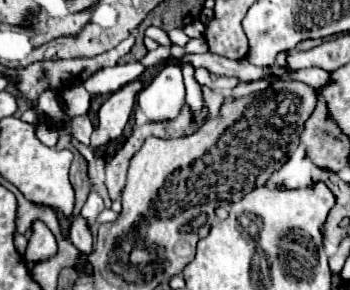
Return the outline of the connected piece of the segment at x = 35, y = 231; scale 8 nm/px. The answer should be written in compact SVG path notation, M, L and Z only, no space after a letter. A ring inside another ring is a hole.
M34 220L32 222L32 236L30 236L28 248L26 248L26 258L38 262L38 260L56 256L56 252L58 252L56 236L50 232L50 228L42 220Z

